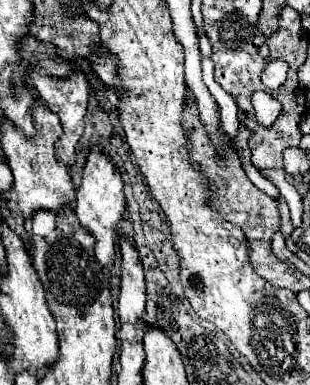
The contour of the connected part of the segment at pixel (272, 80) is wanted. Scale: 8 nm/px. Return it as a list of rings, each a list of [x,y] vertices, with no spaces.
[[[275,60],[275,62],[269,62],[267,68],[263,70],[261,74],[261,82],[269,88],[269,90],[279,90],[279,86],[285,84],[287,80],[287,72],[289,72],[288,64],[285,64],[283,60]]]

